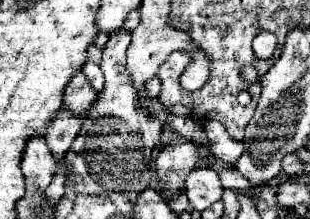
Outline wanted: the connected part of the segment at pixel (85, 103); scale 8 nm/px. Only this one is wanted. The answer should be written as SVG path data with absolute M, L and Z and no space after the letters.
M81 68L71 78L71 84L67 84L63 104L67 104L67 108L75 108L75 112L77 112L77 110L87 110L93 104L95 98L97 98L97 92L95 92L95 88L91 86L91 82L87 80L87 76Z

